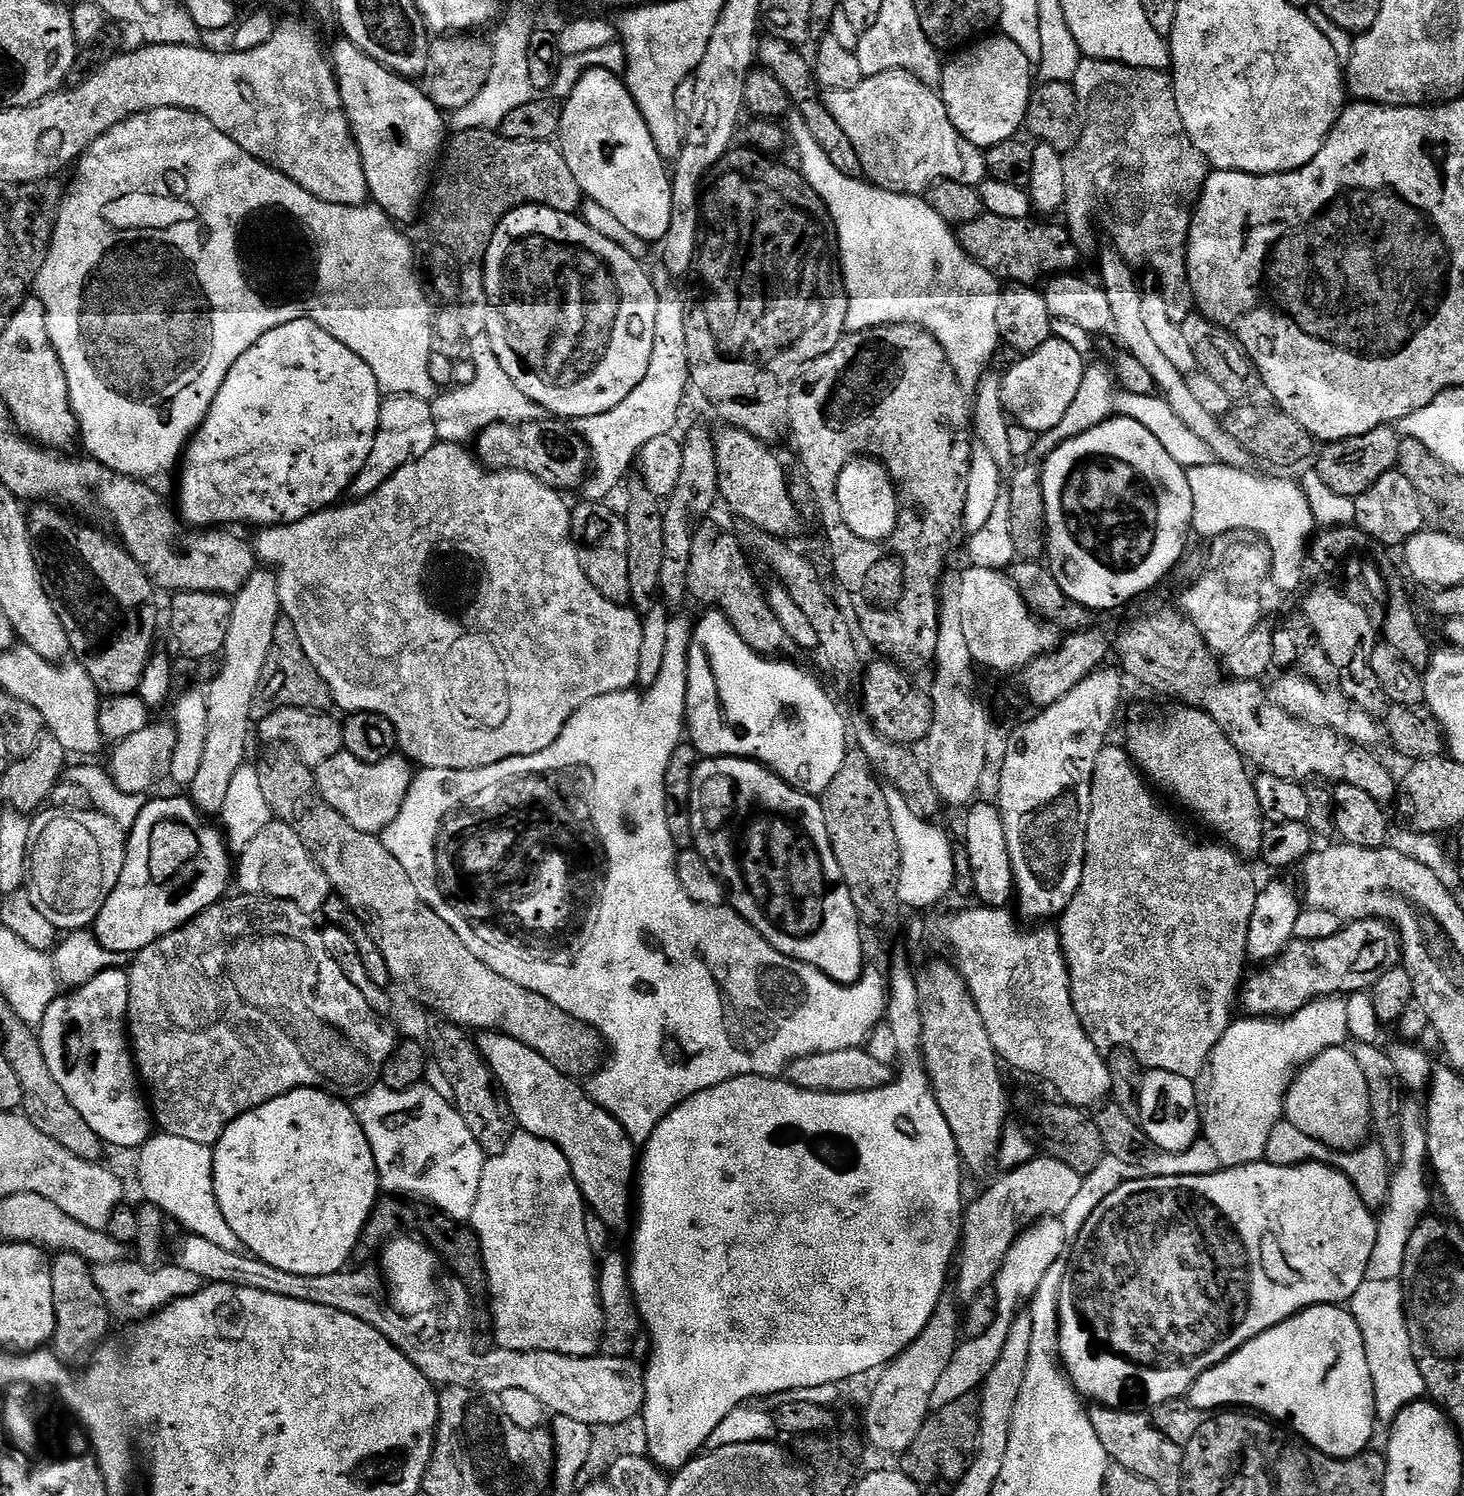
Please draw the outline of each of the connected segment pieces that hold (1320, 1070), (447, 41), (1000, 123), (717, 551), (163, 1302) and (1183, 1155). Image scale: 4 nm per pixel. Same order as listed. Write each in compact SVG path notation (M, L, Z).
M1344 1046L1331 1048L1318 1054L1306 1067L1300 1069L1288 1088L1288 1095L1284 1097L1283 1119L1289 1124L1298 1126L1302 1134L1310 1134L1310 1138L1335 1148L1337 1152L1351 1152L1353 1148L1359 1148L1365 1143L1373 1131L1370 1090L1366 1077L1362 1075L1362 1069L1358 1066L1355 1051Z
M452 34L431 45L428 70L423 73L422 87L436 105L445 113L457 112L474 100L478 90L486 86L492 65L492 45L480 34Z
M988 34L977 39L971 46L957 51L953 56L956 57L949 64L947 61L943 65L938 85L938 94L944 99L946 114L950 114L950 122L954 122L956 129L974 147L981 150L993 148L998 142L1013 139L1019 133L1016 131L1025 127L1028 103L1034 87L1034 66L1028 61L1026 54L1022 54L1018 42L1003 34Z
M701 527L696 533L690 554L688 571L688 594L694 601L701 600L709 609L721 612L734 626L734 630L754 651L769 658L779 657L793 651L790 634L782 630L782 622L774 618L772 605L768 603L765 589L760 589L756 572L744 553L745 545L736 536L720 528Z
M132 1258L99 1265L94 1275L98 1290L102 1290L102 1298L108 1303L109 1313L115 1319L117 1316L118 1319L124 1320L123 1322L135 1322L143 1320L145 1316L153 1316L175 1300L198 1294L206 1284L202 1278L198 1278L198 1274L193 1274L191 1270L182 1270L182 1266L174 1262L148 1267Z
M1203 1138L1197 1139L1196 1143L1191 1144L1185 1152L1160 1152L1154 1156L1147 1161L1148 1168L1144 1168L1143 1163L1127 1164L1118 1162L1118 1158L1105 1155L1104 1161L1090 1175L1084 1177L1082 1190L1078 1190L1077 1196L1070 1201L1070 1206L1066 1206L1062 1219L1068 1237L1075 1238L1080 1235L1082 1226L1086 1226L1090 1214L1094 1214L1094 1210L1098 1210L1100 1203L1110 1198L1110 1194L1114 1194L1118 1186L1131 1180L1141 1180L1146 1172L1150 1176L1209 1176L1221 1171L1222 1168L1214 1146L1210 1146L1210 1142Z

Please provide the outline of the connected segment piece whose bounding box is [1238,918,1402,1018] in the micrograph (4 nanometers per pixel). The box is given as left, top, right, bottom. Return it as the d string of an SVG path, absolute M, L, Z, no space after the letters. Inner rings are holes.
M1354 920L1334 938L1318 938L1318 942L1293 939L1281 956L1243 981L1238 1004L1252 1018L1293 1016L1312 1000L1371 990L1401 960L1400 933L1387 920Z

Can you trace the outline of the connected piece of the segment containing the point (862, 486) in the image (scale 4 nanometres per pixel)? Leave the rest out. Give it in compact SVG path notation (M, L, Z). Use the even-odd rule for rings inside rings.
M871 457L850 461L839 475L836 493L841 520L856 537L864 541L882 541L892 536L897 528L899 496L882 463Z

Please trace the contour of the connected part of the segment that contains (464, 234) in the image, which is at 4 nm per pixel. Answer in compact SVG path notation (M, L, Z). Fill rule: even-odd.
M466 128L457 131L455 135L453 140L451 137L447 141L438 168L438 179L426 204L426 216L428 212L428 224L436 235L435 243L447 248L452 253L453 260L457 256L464 256L464 264L468 264L468 280L459 281L458 290L464 294L464 304L468 304L468 328L480 328L480 324L488 324L488 299L484 289L486 272L476 272L476 256L480 256L480 252L488 252L502 217L525 204L542 204L559 212L575 213L581 207L582 193L574 174L570 174L570 166L566 166L564 153L555 143L506 138L491 128Z

